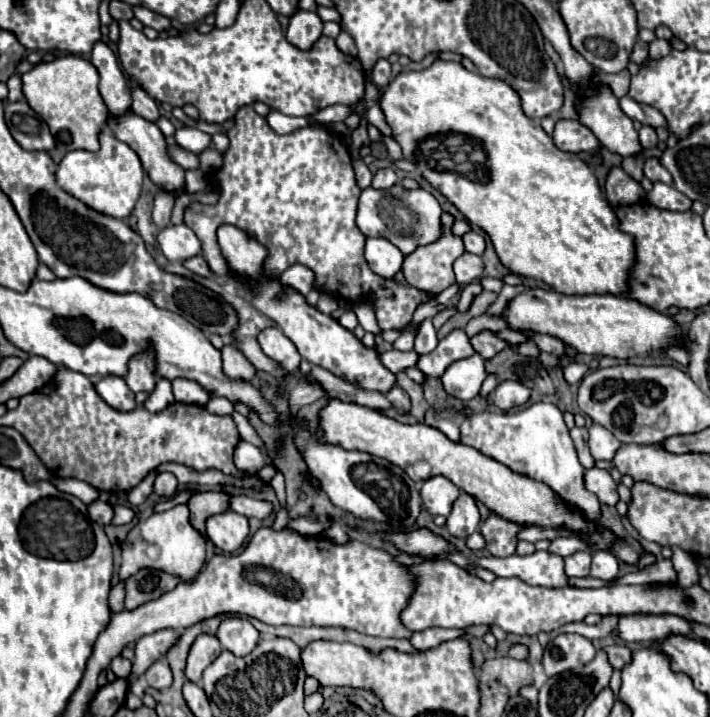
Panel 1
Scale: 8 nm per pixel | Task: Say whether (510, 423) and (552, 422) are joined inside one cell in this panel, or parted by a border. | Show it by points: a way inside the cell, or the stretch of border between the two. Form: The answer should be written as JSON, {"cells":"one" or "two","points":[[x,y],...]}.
{"cells":"one","points":[[525,422],[553,429]]}

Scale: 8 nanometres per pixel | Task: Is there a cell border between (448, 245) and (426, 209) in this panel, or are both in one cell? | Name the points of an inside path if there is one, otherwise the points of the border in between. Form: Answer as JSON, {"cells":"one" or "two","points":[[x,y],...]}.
{"cells":"two","points":[[404,256],[412,254],[419,246],[427,246],[427,244],[432,244],[439,240],[444,230],[443,223],[441,222],[444,213]]}

